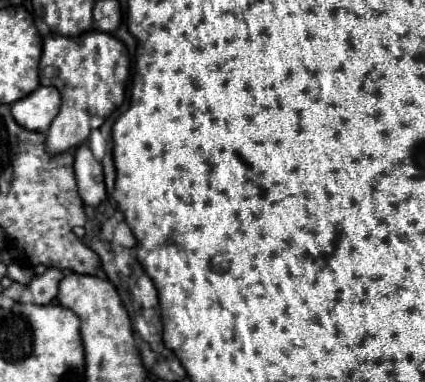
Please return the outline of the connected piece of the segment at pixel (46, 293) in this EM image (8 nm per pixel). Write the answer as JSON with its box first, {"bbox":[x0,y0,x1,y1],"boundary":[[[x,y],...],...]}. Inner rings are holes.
{"bbox":[29,269,63,305],"boundary":[[[47,269],[43,275],[35,275],[29,281],[29,291],[33,293],[33,301],[37,305],[47,305],[57,297],[59,281],[63,279],[63,271],[59,269]]]}

